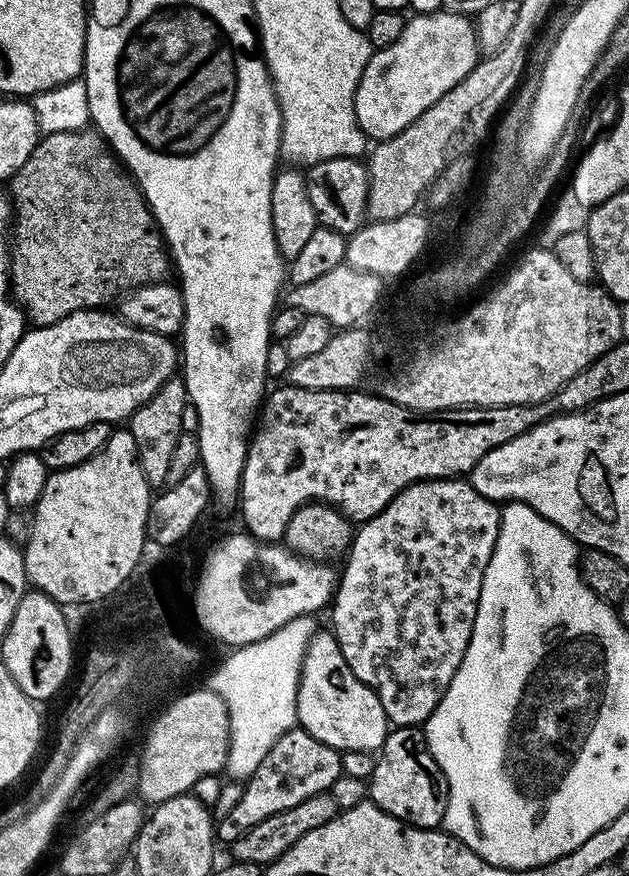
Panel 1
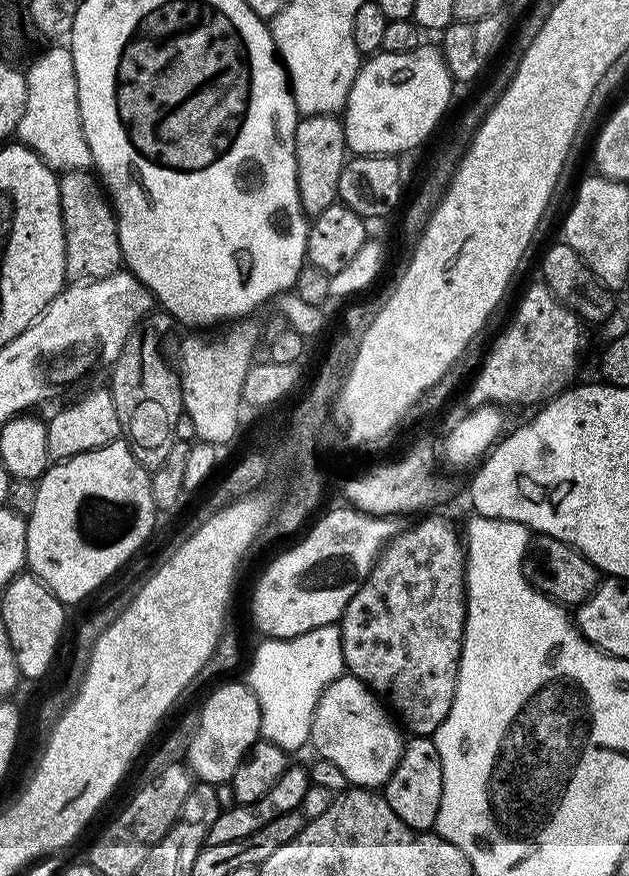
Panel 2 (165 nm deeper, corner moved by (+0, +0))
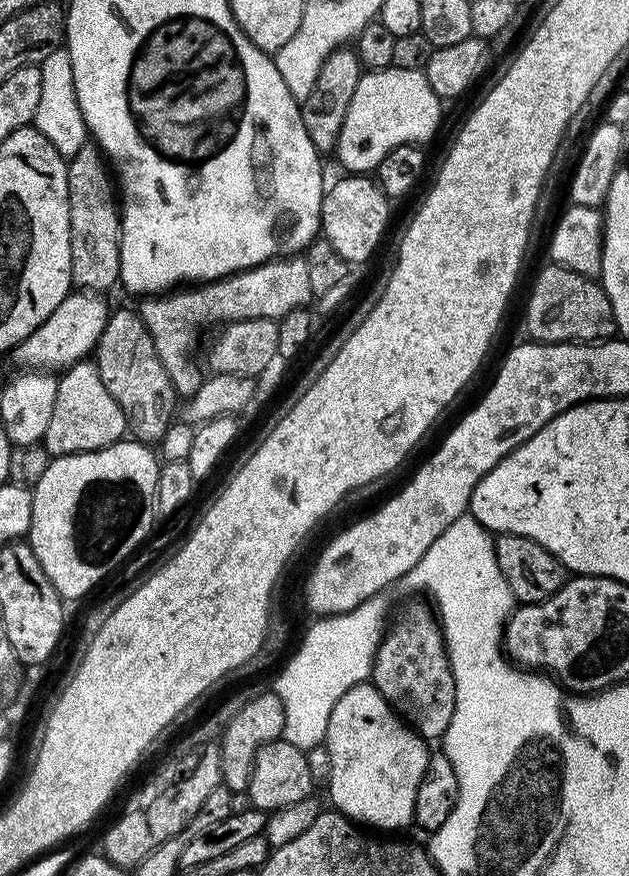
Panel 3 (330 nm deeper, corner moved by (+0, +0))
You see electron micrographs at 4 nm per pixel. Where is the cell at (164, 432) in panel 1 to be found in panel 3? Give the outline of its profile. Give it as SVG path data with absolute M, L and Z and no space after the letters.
M120 308L109 315L94 349L94 363L98 374L102 374L106 390L110 390L114 402L122 406L128 432L141 442L159 442L174 423L172 414L175 408L177 411L178 397L139 311Z

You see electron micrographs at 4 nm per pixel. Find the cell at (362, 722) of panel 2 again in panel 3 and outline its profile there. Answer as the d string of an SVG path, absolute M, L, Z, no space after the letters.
M371 682L355 684L334 702L326 747L332 767L326 791L335 811L357 825L372 830L385 828L388 834L413 823L414 798L418 798L418 782L426 774L430 748L415 728L396 715Z

